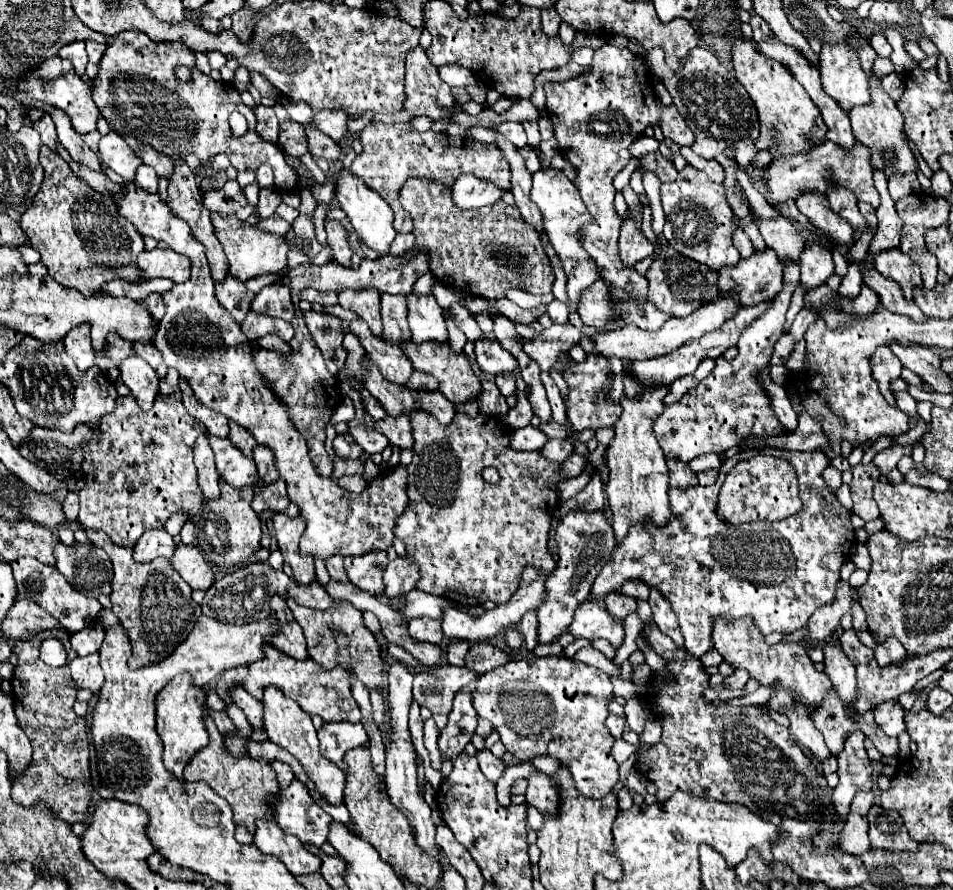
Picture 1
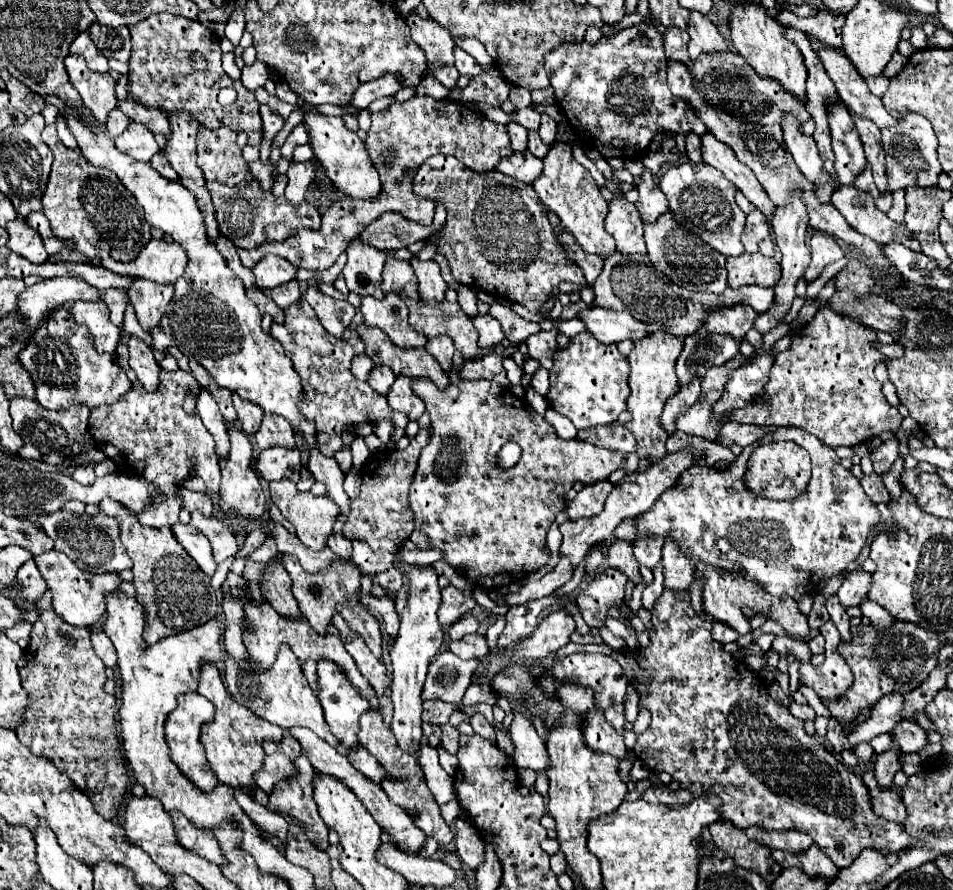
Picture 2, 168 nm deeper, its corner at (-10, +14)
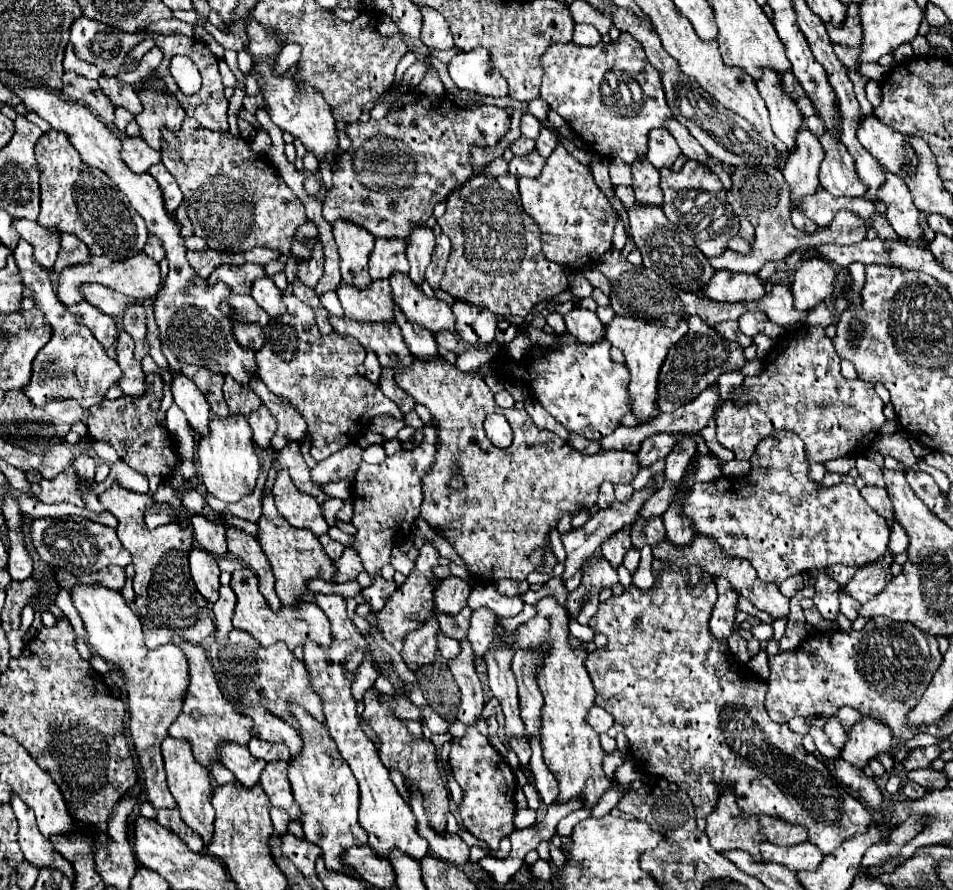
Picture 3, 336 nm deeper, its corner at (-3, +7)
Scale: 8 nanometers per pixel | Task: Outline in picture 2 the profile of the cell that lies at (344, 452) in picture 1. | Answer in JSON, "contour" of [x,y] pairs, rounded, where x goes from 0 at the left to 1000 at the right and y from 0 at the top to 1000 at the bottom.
{"contour":[[[373,490],[370,499],[368,499],[368,510],[370,510],[370,524],[375,528],[381,528],[387,512],[389,512],[389,508],[387,508],[387,503],[385,503],[385,499],[383,499],[383,494],[379,490]]]}

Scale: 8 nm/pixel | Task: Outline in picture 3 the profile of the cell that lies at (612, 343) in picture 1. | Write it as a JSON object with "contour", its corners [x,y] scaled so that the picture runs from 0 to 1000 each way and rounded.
{"contour":[[[600,347],[592,354],[594,372],[602,376],[609,385],[627,385],[634,381],[634,365],[625,356],[625,352],[617,347]]]}

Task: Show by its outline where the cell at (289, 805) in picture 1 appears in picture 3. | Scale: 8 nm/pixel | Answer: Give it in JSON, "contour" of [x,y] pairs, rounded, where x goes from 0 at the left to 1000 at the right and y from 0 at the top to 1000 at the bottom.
{"contour":[[[229,835],[229,855],[241,864],[246,869],[246,873],[256,882],[256,884],[264,884],[267,880],[273,878],[273,869],[279,860],[279,855],[264,851],[264,846],[260,844],[258,837],[250,837],[250,835]]]}

